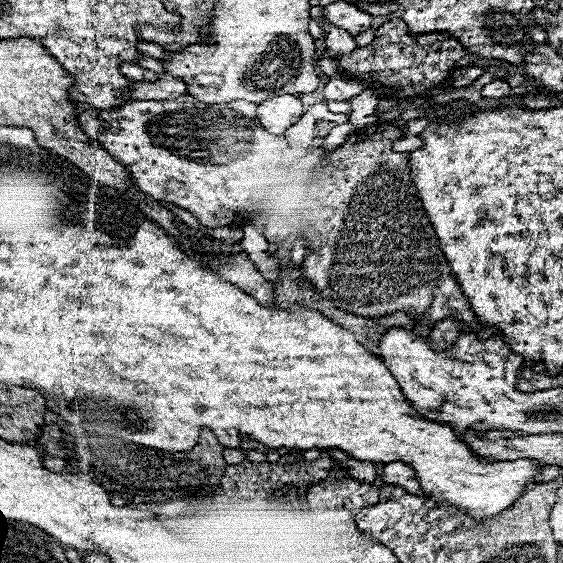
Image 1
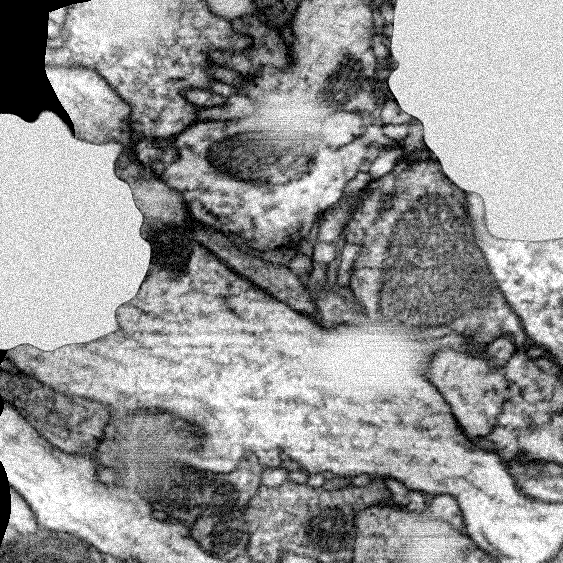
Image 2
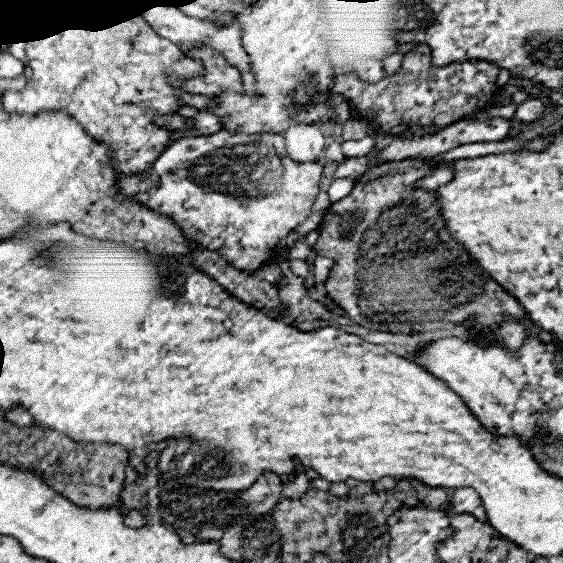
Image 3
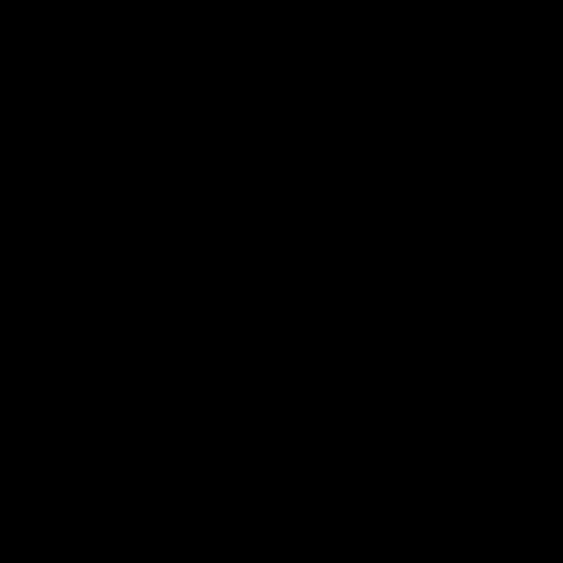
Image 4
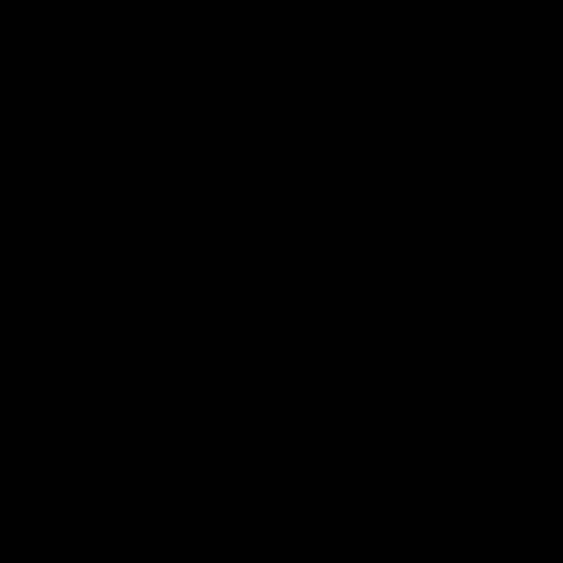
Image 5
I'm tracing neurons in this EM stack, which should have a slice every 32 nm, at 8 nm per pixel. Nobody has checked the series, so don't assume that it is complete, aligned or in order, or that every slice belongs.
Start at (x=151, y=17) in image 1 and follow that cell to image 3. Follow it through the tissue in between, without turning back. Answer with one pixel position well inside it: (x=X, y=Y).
(x=111, y=68)

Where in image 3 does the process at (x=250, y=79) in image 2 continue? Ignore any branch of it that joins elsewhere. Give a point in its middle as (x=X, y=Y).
(x=284, y=24)

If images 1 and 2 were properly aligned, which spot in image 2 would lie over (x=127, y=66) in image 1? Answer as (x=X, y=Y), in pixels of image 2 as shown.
(x=188, y=89)

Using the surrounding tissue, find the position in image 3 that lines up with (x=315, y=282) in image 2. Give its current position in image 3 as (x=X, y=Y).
(x=296, y=295)

